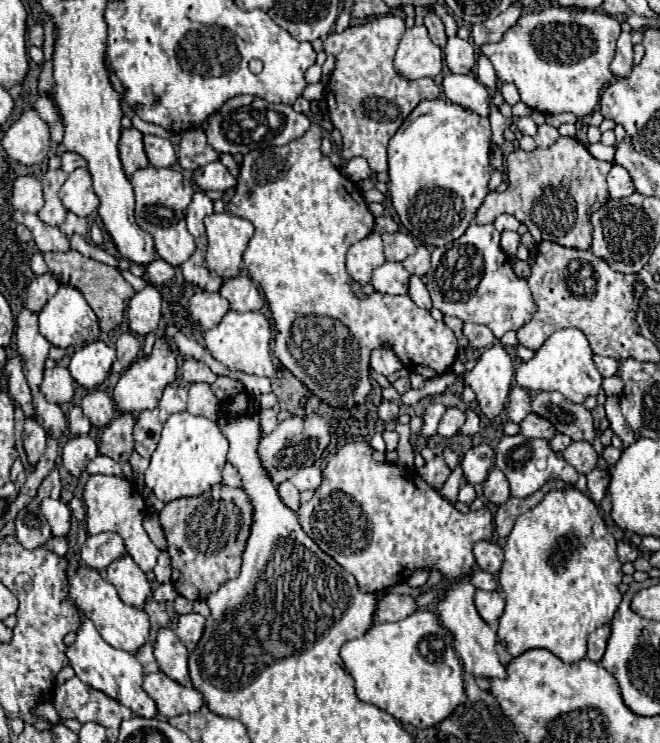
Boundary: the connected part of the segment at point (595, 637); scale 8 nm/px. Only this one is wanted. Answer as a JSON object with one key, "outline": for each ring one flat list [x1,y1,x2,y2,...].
{"outline":[[604,624,600,628,596,628,590,636,588,636,588,658,592,662,600,662,602,656,604,656,604,650,606,650,606,642,608,642,608,636,610,636,610,624]]}

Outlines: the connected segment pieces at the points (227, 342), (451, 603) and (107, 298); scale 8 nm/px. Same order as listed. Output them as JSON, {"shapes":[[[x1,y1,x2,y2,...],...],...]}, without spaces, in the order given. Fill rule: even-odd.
{"shapes":[[[228,310,216,328,204,332,206,348,222,366,226,366,232,372,256,376,272,376,276,372,270,358,270,336,272,336,270,322,262,312,234,312,234,310]],[[458,580,450,584,450,590,438,602,438,614,442,624,454,634,454,650,464,664,464,670,474,678,506,678,506,668,496,654,496,632,480,618,474,606,476,588,468,580]],[[68,250,68,252,46,252,44,260,48,264,48,268,52,270,52,276,68,286,78,288,86,302,90,304,90,308,94,310,94,314,98,316,100,328,104,332,110,332,112,328,116,328,122,318,124,318,124,310,128,308,128,300,136,294,134,288,124,280,124,276,120,274,120,270,116,266,108,266,102,264,98,260,92,260,88,256,82,256,78,250]]]}

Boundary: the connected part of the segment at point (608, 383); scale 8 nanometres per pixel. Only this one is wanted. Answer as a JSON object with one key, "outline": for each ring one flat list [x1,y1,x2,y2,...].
{"outline":[[618,376,606,378,602,386,604,386,604,392,606,392,606,394,616,394,616,396,620,396,620,392,622,392,622,380,620,380]]}

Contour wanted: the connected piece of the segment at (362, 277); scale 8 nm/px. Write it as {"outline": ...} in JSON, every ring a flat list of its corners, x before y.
{"outline":[[372,232,368,238,350,246,348,256,346,256,346,268,350,276,362,286,370,284,374,268,378,268,384,262,386,258,382,252,382,238,376,232]]}

